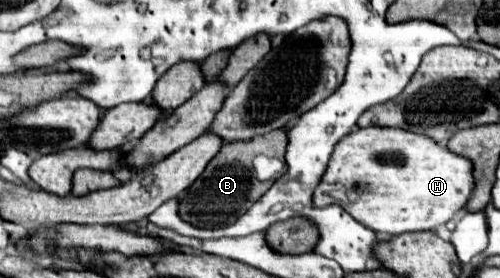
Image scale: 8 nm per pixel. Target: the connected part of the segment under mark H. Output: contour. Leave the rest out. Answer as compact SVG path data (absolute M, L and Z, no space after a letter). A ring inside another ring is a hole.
M368 126L350 132L336 144L328 168L314 190L312 204L316 208L338 204L366 228L394 236L434 230L446 224L468 202L474 188L472 182L470 160L438 146L432 138L400 128ZM340 188L346 192L344 200L330 194Z

